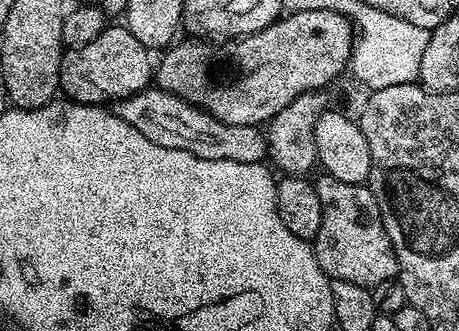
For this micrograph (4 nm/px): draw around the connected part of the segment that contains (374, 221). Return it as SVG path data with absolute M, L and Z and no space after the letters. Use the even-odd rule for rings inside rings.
M319 175L316 187L320 194L322 217L320 230L312 247L320 270L331 280L356 282L356 286L372 289L380 282L388 282L398 275L398 259L392 242L382 225L376 198L366 184L340 182L340 178Z

